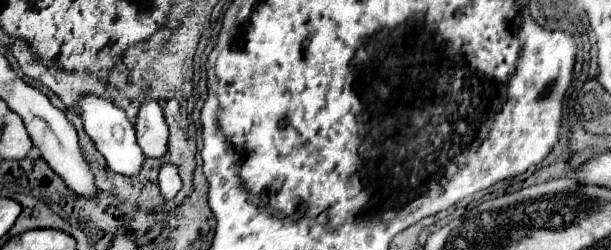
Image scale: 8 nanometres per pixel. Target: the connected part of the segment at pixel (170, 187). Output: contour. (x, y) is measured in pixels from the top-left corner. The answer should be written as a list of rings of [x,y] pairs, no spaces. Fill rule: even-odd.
[[[164,162],[164,164],[160,166],[160,172],[158,172],[158,186],[160,186],[160,192],[162,192],[164,198],[176,196],[176,192],[182,188],[180,176],[178,176],[178,168],[174,168],[174,164]]]

